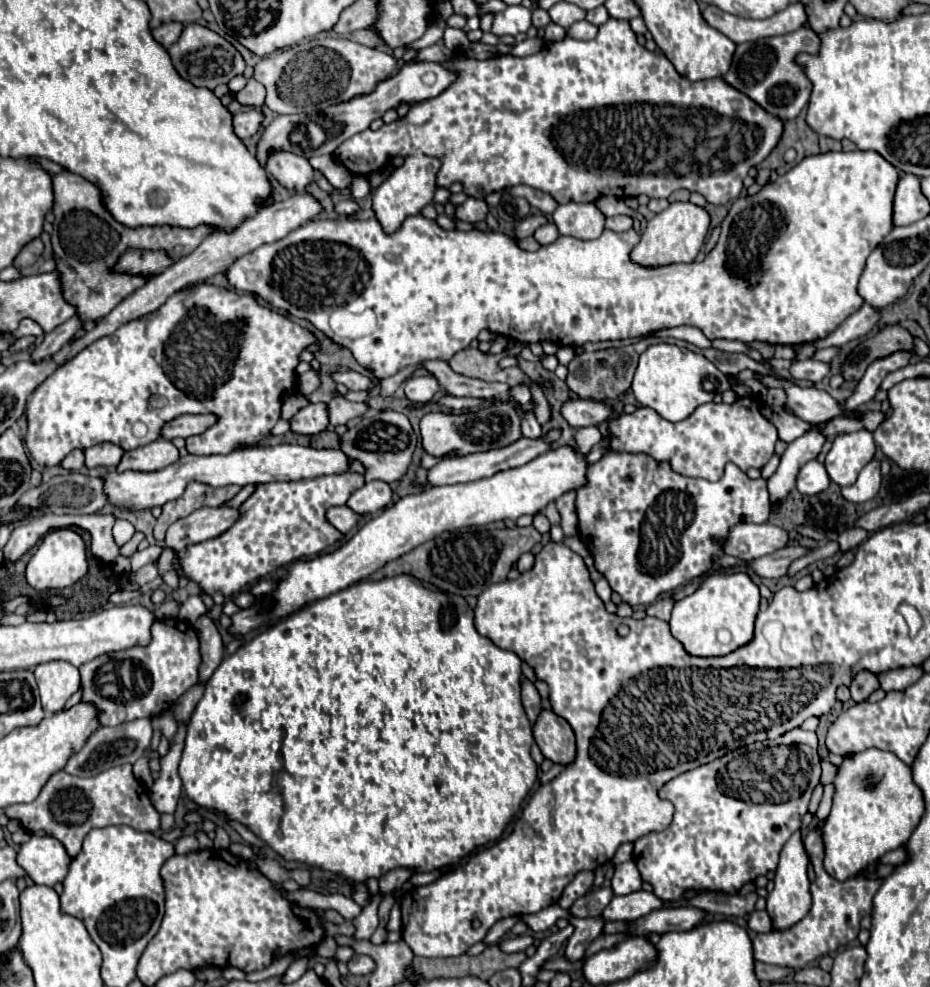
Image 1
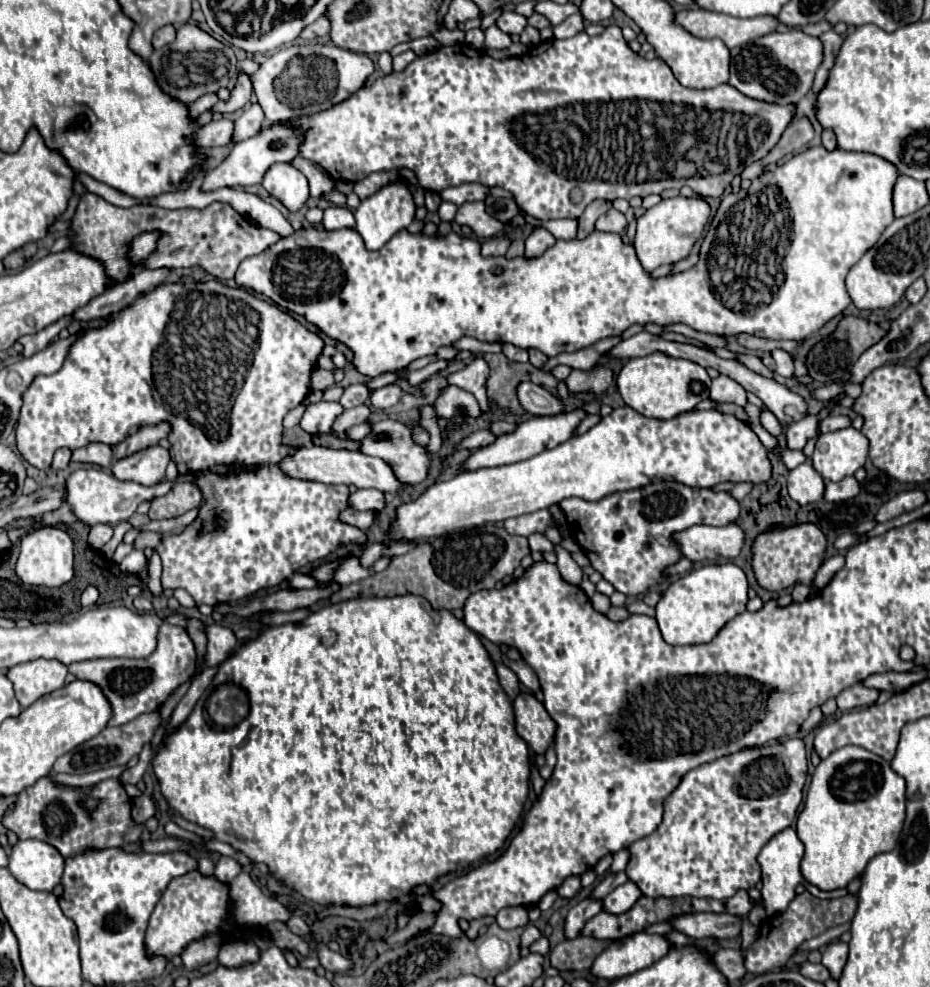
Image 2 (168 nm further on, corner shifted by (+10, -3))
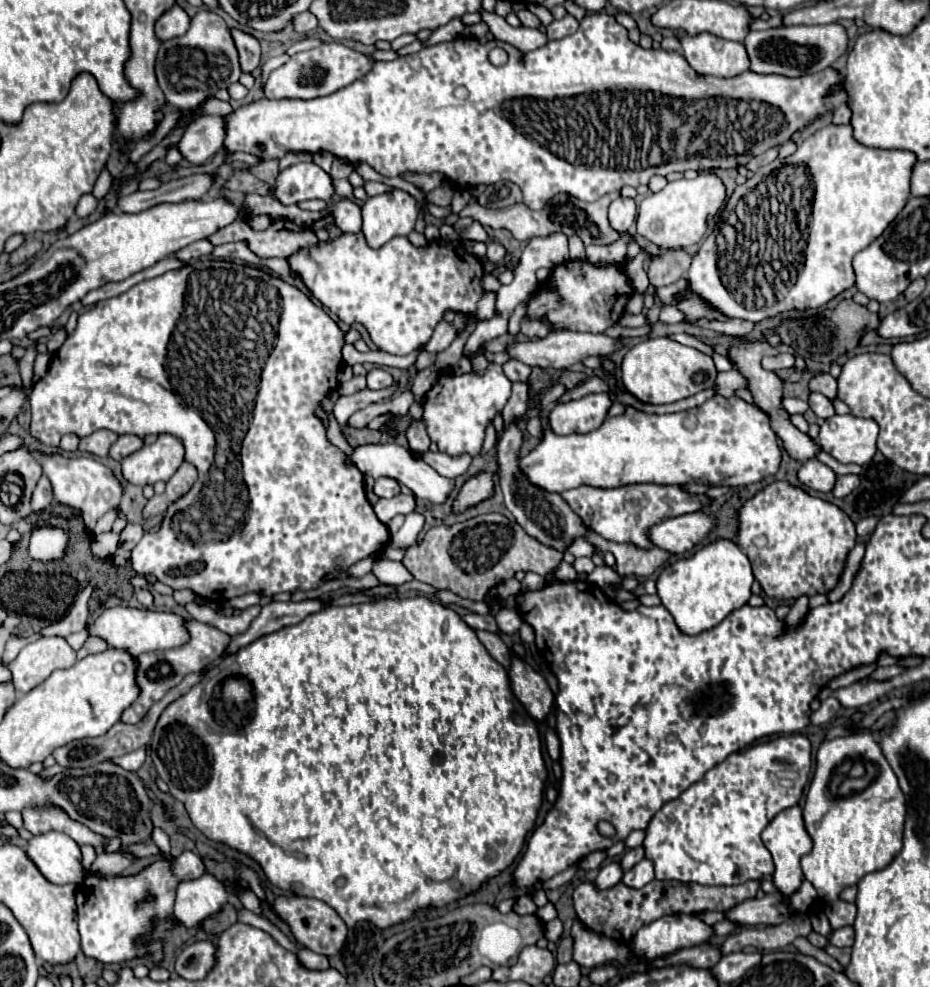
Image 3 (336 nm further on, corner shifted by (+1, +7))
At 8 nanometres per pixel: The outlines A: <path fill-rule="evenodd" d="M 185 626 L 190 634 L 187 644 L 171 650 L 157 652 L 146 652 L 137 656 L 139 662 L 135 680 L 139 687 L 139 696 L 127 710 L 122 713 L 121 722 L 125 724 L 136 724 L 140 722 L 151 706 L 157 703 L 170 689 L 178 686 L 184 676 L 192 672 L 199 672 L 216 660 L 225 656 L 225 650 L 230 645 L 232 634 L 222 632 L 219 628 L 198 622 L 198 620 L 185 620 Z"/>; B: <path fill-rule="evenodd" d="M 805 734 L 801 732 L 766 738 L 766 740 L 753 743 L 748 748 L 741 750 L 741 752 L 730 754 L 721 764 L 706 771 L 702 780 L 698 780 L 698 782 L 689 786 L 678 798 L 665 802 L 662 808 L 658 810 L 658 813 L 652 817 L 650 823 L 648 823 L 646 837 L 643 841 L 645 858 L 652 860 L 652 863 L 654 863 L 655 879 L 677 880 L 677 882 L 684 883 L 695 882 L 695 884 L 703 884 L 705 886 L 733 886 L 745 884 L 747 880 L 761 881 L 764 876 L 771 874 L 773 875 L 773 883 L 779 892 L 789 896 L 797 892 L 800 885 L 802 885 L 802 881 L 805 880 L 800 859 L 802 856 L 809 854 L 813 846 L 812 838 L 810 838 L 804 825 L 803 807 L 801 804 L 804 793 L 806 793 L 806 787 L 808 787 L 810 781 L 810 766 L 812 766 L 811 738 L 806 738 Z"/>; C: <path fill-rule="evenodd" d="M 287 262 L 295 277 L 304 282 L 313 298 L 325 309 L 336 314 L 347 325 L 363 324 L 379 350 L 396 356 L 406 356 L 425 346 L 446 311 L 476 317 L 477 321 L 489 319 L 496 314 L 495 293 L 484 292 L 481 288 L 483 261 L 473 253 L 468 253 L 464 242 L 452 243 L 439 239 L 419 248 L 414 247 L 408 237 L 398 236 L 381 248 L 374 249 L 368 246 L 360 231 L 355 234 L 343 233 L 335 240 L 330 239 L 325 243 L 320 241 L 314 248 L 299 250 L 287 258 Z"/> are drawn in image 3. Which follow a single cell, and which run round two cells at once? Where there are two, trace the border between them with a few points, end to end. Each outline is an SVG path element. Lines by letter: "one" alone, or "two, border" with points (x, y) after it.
A: one
B: two, border (800, 804), (796, 803), (782, 809), (761, 831), (761, 841), (773, 862), (773, 874)
C: one

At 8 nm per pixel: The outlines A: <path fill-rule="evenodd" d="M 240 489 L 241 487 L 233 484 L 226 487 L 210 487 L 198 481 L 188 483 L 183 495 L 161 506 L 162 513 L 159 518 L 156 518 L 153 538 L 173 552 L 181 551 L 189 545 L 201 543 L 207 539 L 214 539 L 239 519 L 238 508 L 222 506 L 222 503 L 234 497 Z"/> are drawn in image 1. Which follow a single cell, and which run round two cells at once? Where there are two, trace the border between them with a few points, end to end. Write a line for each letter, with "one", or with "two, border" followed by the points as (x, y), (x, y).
A: two, border (221, 506), (202, 506), (186, 516), (175, 520), (164, 532), (162, 543)

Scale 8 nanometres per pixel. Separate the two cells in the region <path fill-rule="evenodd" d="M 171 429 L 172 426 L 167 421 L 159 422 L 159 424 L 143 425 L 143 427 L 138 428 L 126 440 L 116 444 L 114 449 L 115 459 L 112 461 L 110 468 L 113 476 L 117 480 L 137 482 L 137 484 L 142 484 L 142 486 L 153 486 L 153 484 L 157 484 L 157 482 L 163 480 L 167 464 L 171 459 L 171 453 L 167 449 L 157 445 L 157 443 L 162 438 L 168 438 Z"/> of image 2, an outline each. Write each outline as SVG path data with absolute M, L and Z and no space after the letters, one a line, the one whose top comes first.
M167 421L159 422L159 424L143 425L126 440L116 444L114 457L116 459L124 458L124 456L129 456L138 450L156 446L162 438L169 437L171 429L172 426Z
M159 445L150 446L124 458L115 458L110 470L117 480L153 486L165 478L170 459L171 453L167 449Z

